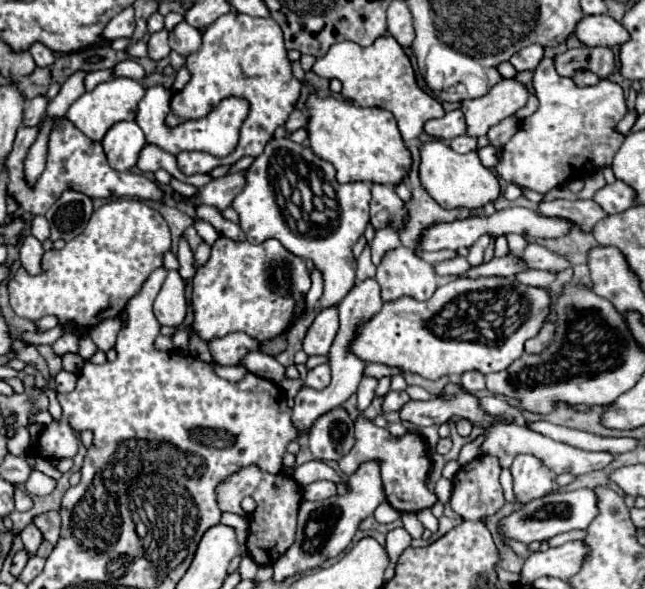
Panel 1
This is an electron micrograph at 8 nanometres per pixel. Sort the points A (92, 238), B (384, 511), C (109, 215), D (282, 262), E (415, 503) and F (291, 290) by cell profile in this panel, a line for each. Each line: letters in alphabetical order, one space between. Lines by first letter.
A C
B
D F
E

